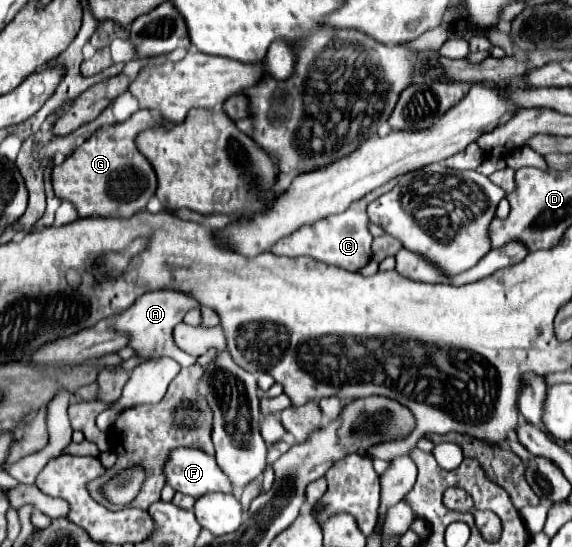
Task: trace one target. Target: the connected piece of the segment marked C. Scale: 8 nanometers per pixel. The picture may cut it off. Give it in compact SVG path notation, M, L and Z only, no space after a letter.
M388 182L384 184L380 190L374 190L370 192L368 196L364 196L362 200L354 202L346 212L338 214L338 216L330 216L330 218L324 218L324 220L318 220L316 224L312 226L304 226L300 228L298 232L294 232L292 236L288 238L282 238L278 240L274 246L272 246L272 252L278 254L278 256L286 256L286 258L296 258L296 256L310 256L310 258L316 258L324 264L330 264L330 266L338 266L338 268L344 268L348 272L358 272L372 256L372 234L368 230L368 214L366 214L366 206L376 200L380 194L392 190L394 184Z

